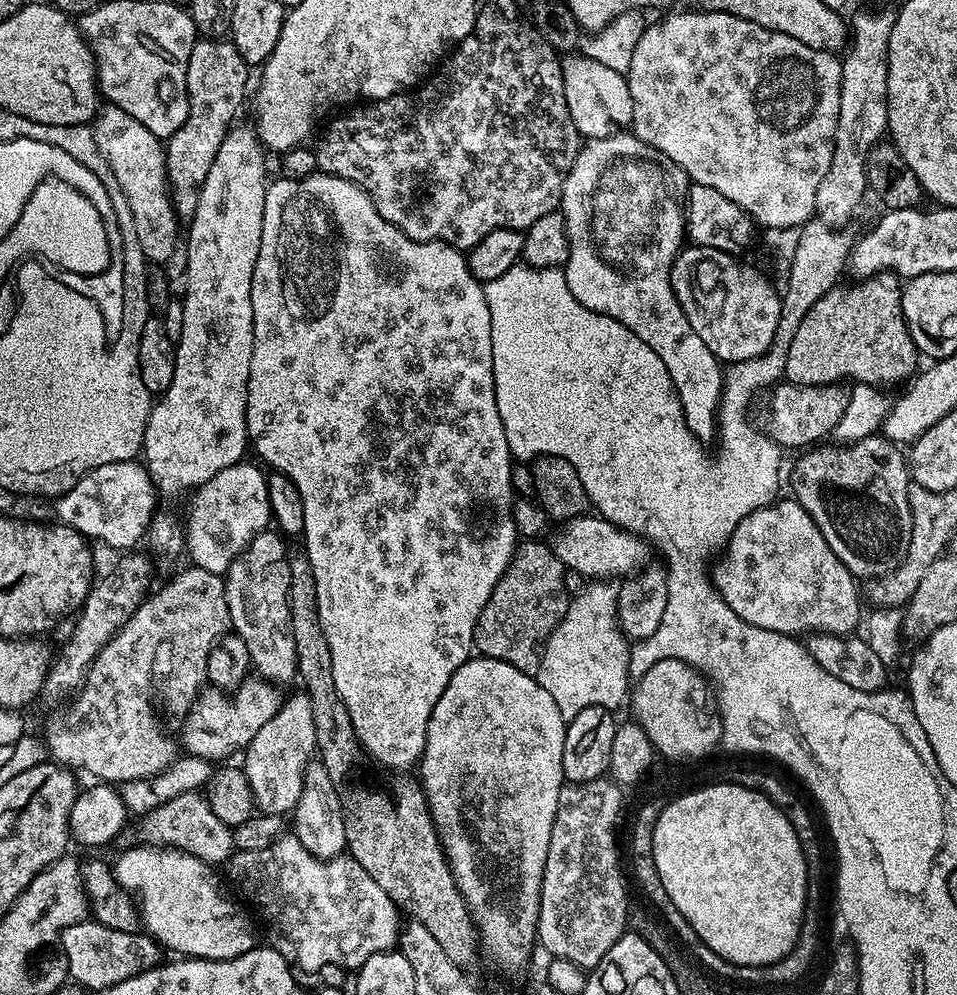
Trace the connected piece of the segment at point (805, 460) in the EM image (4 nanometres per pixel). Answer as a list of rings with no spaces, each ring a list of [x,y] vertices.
[[[882,434],[867,436],[853,444],[835,446],[836,448],[820,447],[824,446],[809,447],[801,455],[805,456],[793,466],[791,495],[804,507],[806,514],[810,514],[810,518],[814,518],[814,522],[818,526],[818,530],[822,530],[822,538],[826,538],[830,550],[834,550],[834,554],[852,571],[853,576],[857,578],[875,578],[877,576],[885,576],[887,572],[893,572],[906,558],[908,547],[910,546],[910,534],[912,533],[912,511],[908,505],[910,469],[906,463],[905,453],[897,445],[893,444],[892,441],[885,439]]]

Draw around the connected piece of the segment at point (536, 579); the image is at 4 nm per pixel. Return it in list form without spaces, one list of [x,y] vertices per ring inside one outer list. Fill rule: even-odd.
[[[525,539],[523,543],[517,547],[516,553],[512,555],[512,561],[509,562],[507,570],[504,571],[504,577],[494,586],[494,590],[490,594],[490,598],[486,602],[486,606],[480,615],[480,621],[476,623],[476,638],[474,641],[475,651],[479,653],[480,656],[489,656],[491,660],[501,660],[529,674],[534,674],[540,669],[540,654],[544,650],[544,643],[548,641],[549,634],[555,630],[560,619],[564,617],[564,612],[568,609],[568,601],[570,599],[569,591],[564,588],[564,574],[566,569],[563,562],[552,553],[552,549],[547,543],[540,543],[544,542],[541,542],[539,539]]]

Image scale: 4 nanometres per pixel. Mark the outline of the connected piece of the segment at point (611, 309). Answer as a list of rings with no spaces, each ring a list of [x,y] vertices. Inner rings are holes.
[[[621,130],[606,138],[589,140],[581,147],[572,169],[568,172],[568,177],[564,179],[559,211],[564,217],[564,225],[568,231],[568,263],[563,265],[562,271],[570,286],[570,294],[574,294],[574,298],[582,307],[614,318],[626,325],[638,338],[644,337],[644,230],[652,230],[652,236],[656,240],[656,214],[666,214],[666,208],[686,208],[689,183],[688,175],[677,164],[658,150],[654,150],[654,146],[639,140],[631,131]]]

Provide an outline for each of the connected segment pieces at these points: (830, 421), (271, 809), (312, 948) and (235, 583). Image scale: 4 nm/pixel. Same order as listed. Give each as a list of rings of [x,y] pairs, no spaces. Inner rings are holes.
[[[780,382],[771,389],[772,397],[768,400],[768,428],[766,435],[769,440],[780,445],[781,449],[807,449],[815,445],[823,436],[835,433],[838,418],[842,418],[842,410],[846,410],[848,392],[840,384],[790,384]]]
[[[306,694],[292,696],[281,703],[280,708],[254,734],[248,747],[243,749],[242,767],[250,784],[252,797],[261,813],[288,814],[298,802],[304,785],[304,769],[308,767],[316,752],[316,735],[314,734],[314,710]]]
[[[284,834],[264,849],[233,851],[226,862],[227,868],[229,878],[256,907],[255,915],[258,920],[260,915],[264,923],[267,943],[297,969],[305,968],[308,974],[313,974],[322,966],[336,964],[345,970],[355,970],[375,952],[387,952],[397,947],[402,931],[401,913],[386,890],[382,890],[352,856],[341,854],[332,860],[319,860],[302,846],[296,835]]]
[[[265,530],[256,537],[232,560],[232,565],[223,573],[224,594],[228,607],[228,623],[231,631],[239,635],[249,651],[251,667],[259,679],[268,681],[273,686],[285,686],[297,679],[296,647],[294,634],[290,627],[290,606],[288,591],[290,590],[289,557],[284,556],[285,539],[276,530]]]

